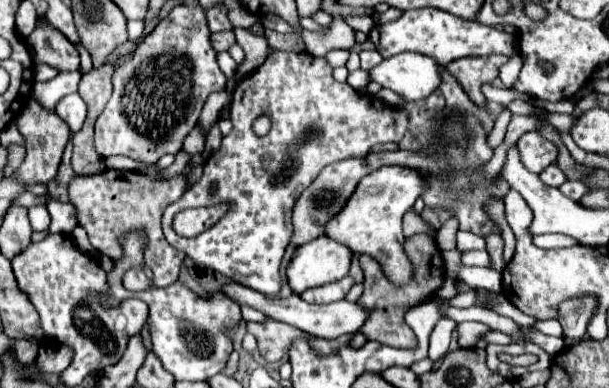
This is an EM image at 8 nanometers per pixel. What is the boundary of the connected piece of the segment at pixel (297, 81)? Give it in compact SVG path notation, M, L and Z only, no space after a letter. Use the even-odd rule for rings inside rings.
M273 50L263 62L263 66L259 66L253 74L237 82L229 108L233 130L223 138L221 148L207 160L201 180L193 188L189 188L183 194L183 198L165 208L163 234L173 248L185 252L185 256L191 258L195 264L221 272L223 276L251 290L259 290L267 296L275 296L279 292L279 264L285 246L289 244L289 238L293 234L291 210L299 194L313 182L313 178L327 164L341 162L347 158L365 158L371 146L381 142L399 142L407 130L407 114L403 110L393 108L375 96L357 94L347 82L335 82L331 70L333 68L327 64L327 60L317 58L309 52ZM259 116L267 116L271 120L271 130L265 136L257 136L253 132L253 122ZM213 182L219 184L215 196L209 194L209 186ZM223 202L229 204L227 214L199 236L185 238L173 230L173 218L177 212Z

